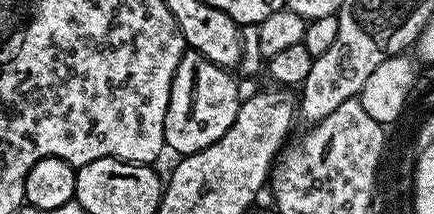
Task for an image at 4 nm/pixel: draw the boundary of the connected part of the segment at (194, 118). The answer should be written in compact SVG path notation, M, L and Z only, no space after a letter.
M186 49L185 55L179 60L179 68L175 68L175 80L171 84L171 96L167 104L167 116L165 117L165 144L177 156L194 154L219 140L231 124L235 124L235 116L239 112L243 101L243 94L237 91L237 82L228 69L217 66L207 59L205 55L193 49Z

